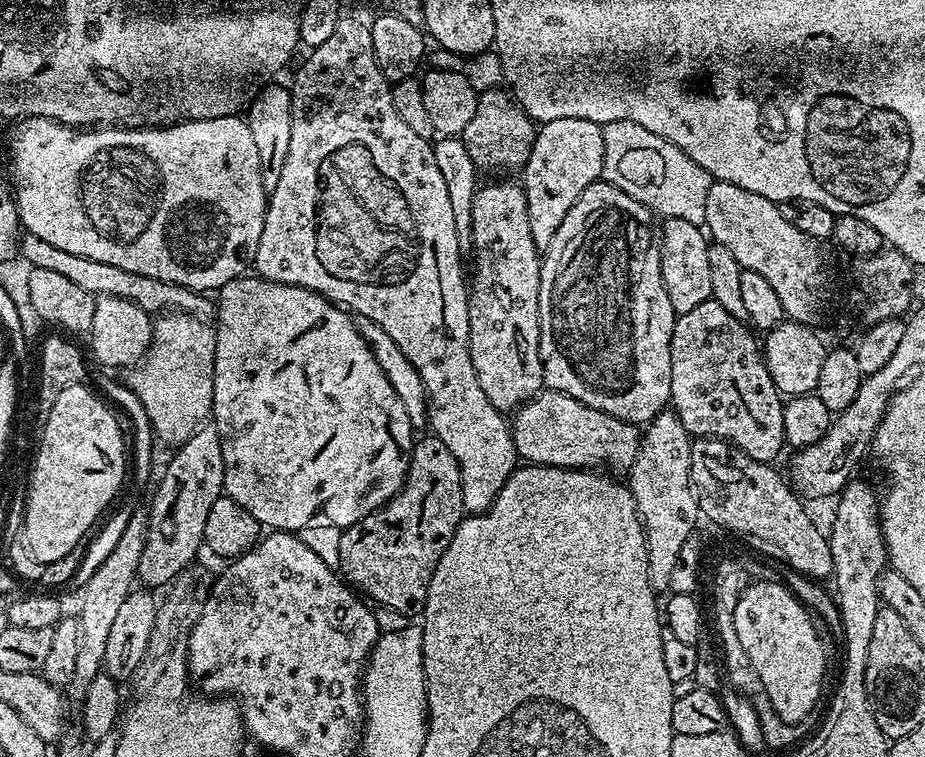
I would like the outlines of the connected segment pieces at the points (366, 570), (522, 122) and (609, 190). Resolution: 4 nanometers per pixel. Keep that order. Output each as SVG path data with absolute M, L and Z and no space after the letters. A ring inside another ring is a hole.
M435 434L424 435L428 436L421 440L419 437L412 445L408 458L408 473L400 491L378 510L366 514L366 518L343 529L342 542L338 542L339 575L369 601L377 600L375 603L379 607L398 610L398 614L406 614L409 618L419 617L423 613L426 594L430 590L430 578L434 578L434 570L442 554L446 554L450 538L454 538L461 520L466 515L462 502L460 467L454 454L450 454L450 446L446 446L446 442L442 442L442 438Z
M502 88L489 89L477 95L474 117L460 137L479 171L494 172L504 168L521 169L530 158L537 125L517 101Z
M597 182L586 186L578 202L574 202L574 206L566 210L566 218L562 218L562 226L558 226L558 234L554 234L553 240L542 252L538 314L540 315L540 357L544 367L544 388L570 394L570 398L578 398L578 402L594 410L602 410L606 414L621 418L657 416L669 407L672 398L670 394L670 338L674 334L677 315L674 306L670 306L670 294L666 294L666 286L662 282L658 228L657 225L652 225L652 220L654 221L654 214L642 202L630 198L630 194L618 190L613 184Z

